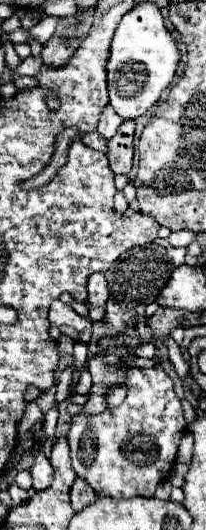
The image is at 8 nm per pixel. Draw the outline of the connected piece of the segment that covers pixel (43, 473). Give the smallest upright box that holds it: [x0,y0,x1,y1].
[31,444,53,492]

